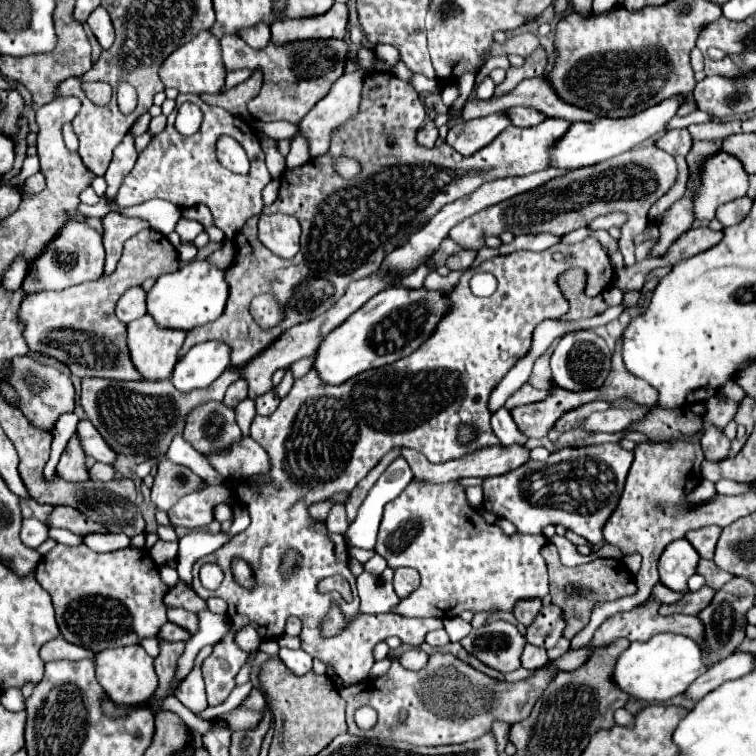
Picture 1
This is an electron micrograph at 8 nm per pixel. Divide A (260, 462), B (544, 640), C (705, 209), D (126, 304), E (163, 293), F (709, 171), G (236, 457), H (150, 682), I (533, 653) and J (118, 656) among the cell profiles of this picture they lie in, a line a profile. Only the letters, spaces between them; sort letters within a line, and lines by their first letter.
A G
B
C F
D
E
H J
I

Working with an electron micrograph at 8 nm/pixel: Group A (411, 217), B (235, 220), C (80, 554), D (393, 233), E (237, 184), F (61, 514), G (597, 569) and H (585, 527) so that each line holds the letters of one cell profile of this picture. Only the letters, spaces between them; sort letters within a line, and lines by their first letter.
A D
B E
C
F
G
H

